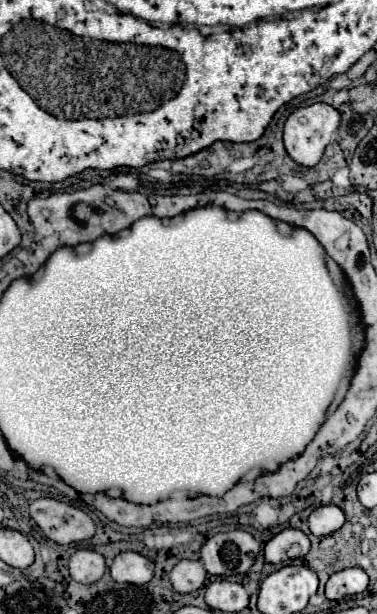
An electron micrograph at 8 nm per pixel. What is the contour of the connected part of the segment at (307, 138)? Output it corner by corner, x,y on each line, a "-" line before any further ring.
312,104
292,112
284,124
284,148
288,156
306,168
314,168
338,130
340,114
330,104

